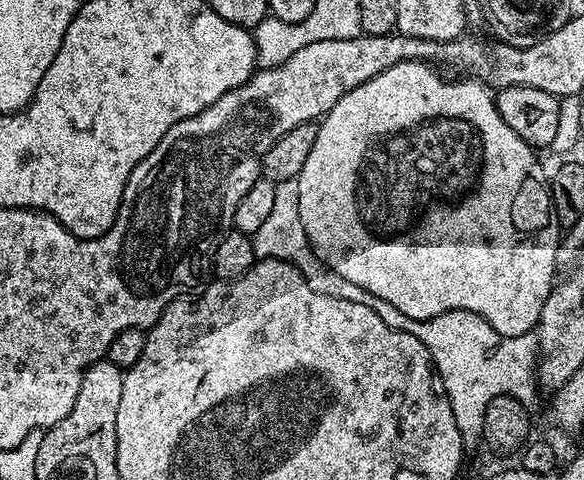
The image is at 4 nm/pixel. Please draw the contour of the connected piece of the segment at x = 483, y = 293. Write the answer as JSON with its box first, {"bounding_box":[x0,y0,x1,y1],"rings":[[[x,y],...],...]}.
{"bounding_box":[295,61,559,337],"rings":[[[423,61],[395,63],[395,67],[387,67],[387,71],[343,95],[339,103],[331,106],[328,113],[320,118],[314,145],[295,180],[303,231],[307,231],[309,246],[317,258],[335,271],[335,275],[343,275],[347,283],[355,283],[355,287],[363,287],[363,291],[371,291],[371,295],[387,299],[387,303],[391,303],[391,307],[399,307],[407,319],[426,321],[447,311],[471,311],[480,313],[483,320],[499,331],[499,335],[514,337],[533,333],[543,311],[543,303],[547,303],[547,295],[555,284],[553,272],[557,273],[559,269],[556,263],[559,226],[553,215],[547,169],[545,173],[544,167],[537,162],[538,154],[533,146],[519,139],[519,135],[503,123],[494,94],[482,82],[476,79],[444,81],[436,71],[432,64]]]}

